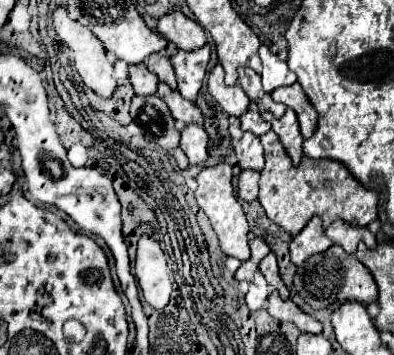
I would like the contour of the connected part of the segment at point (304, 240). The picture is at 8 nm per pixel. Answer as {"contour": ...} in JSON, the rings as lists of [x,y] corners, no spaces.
{"contour":[[[315,215],[305,229],[301,229],[291,245],[289,245],[289,251],[291,251],[291,261],[295,265],[301,265],[305,259],[309,259],[311,255],[315,253],[321,253],[321,251],[327,251],[329,247],[333,245],[333,241],[325,235],[325,229],[321,227],[321,219]]]}

